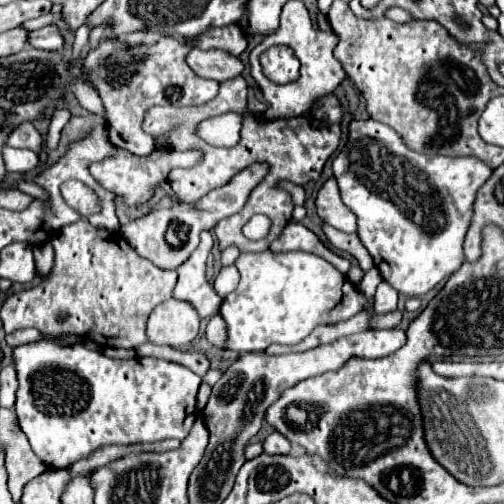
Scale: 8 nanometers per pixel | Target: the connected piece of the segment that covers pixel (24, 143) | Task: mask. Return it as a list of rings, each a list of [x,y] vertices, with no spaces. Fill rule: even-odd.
[[[26,123],[26,125],[20,125],[8,137],[8,145],[10,147],[20,147],[20,149],[32,149],[34,153],[42,153],[44,139],[42,139],[42,135],[36,131],[36,127],[32,123]]]

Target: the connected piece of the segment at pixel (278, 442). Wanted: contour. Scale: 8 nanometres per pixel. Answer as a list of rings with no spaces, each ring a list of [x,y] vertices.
[[[274,431],[272,435],[266,437],[266,441],[264,441],[264,451],[266,451],[268,455],[276,455],[276,453],[278,453],[278,455],[286,455],[286,453],[290,453],[290,441],[284,439],[282,433]]]

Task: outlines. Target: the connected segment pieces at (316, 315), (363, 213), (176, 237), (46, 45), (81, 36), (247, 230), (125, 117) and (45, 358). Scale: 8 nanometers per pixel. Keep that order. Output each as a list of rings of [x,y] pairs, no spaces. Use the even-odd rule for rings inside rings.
[[[306,251],[242,253],[236,267],[240,271],[240,285],[222,301],[218,311],[226,321],[224,347],[236,353],[264,351],[272,343],[294,345],[316,325],[344,321],[364,311],[372,301],[362,297],[328,261]]]
[[[366,119],[350,123],[346,147],[334,159],[334,177],[342,193],[342,201],[358,215],[358,235],[366,237],[366,248],[382,278],[398,293],[420,297],[448,279],[464,263],[464,237],[474,213],[478,189],[492,175],[492,167],[478,157],[444,157],[424,155],[406,147],[404,139],[388,125]]]
[[[266,163],[250,165],[240,173],[236,173],[226,185],[212,189],[206,197],[200,197],[200,201],[196,203],[176,203],[166,209],[154,209],[148,215],[130,221],[128,225],[122,227],[122,237],[136,249],[138,255],[142,255],[144,259],[150,259],[154,265],[162,269],[176,269],[198,247],[202,231],[214,227],[220,219],[230,217],[244,207],[248,195],[260,183],[260,179],[266,177],[266,173],[268,173]]]
[[[48,25],[42,29],[36,29],[28,35],[28,43],[36,49],[48,49],[48,51],[60,51],[64,47],[64,37],[56,25]]]
[[[86,23],[80,25],[76,31],[76,41],[74,41],[74,57],[88,45],[88,35],[90,35],[90,27]]]
[[[262,214],[254,215],[243,227],[243,234],[250,240],[265,238],[271,226],[270,219]]]
[[[238,23],[224,27],[210,27],[200,33],[196,39],[186,41],[178,37],[162,37],[154,45],[136,45],[128,47],[120,37],[100,39],[96,49],[88,49],[88,55],[82,57],[82,69],[86,79],[94,85],[100,99],[106,105],[108,113],[107,132],[109,141],[116,146],[116,133],[128,145],[124,148],[134,151],[138,156],[146,156],[157,147],[154,138],[142,131],[144,113],[154,105],[202,105],[208,103],[218,93],[216,81],[206,81],[188,67],[186,55],[188,49],[224,49],[232,55],[240,55],[248,46],[248,36]],[[112,119],[112,120],[110,120]]]
[[[48,341],[28,343],[14,349],[14,365],[18,371],[18,393],[14,411],[20,427],[34,449],[34,453],[52,469],[68,469],[80,457],[86,457],[92,449],[104,443],[140,443],[162,439],[184,439],[196,419],[196,395],[200,387],[198,375],[176,363],[134,357],[134,359],[110,359],[98,351],[90,351],[82,345],[56,347]]]

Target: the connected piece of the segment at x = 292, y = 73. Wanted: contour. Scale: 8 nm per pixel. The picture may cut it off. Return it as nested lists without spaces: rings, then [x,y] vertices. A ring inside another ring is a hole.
[[[272,47],[262,53],[264,75],[271,81],[284,84],[285,81],[296,81],[300,77],[300,63],[292,49]]]

